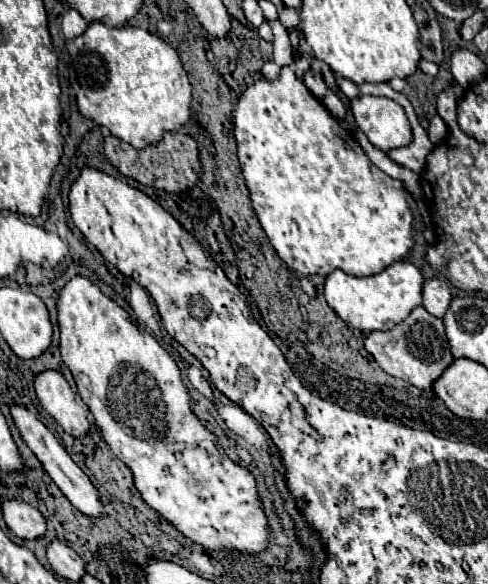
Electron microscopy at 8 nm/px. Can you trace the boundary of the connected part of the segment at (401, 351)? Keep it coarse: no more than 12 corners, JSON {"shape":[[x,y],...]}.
{"shape":[[416,307],[366,349],[392,377],[430,391],[454,357],[442,319]]}

